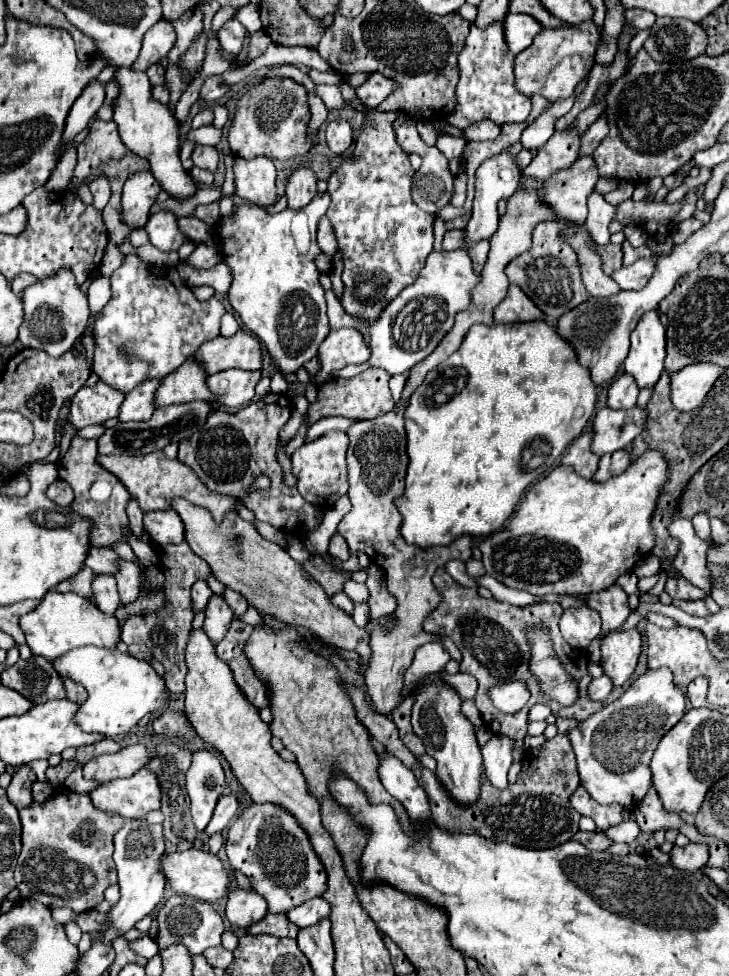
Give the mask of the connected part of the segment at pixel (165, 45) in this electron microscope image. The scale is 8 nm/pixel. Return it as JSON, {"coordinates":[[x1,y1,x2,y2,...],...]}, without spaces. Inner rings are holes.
{"coordinates":[[160,20,158,24,154,24,143,38,142,52,136,62,136,70,146,70,148,66,164,58,172,50,174,40,176,40,176,32,168,20]]}

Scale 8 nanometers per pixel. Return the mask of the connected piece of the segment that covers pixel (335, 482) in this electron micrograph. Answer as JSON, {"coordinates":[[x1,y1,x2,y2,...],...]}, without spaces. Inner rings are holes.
{"coordinates":[[328,432,294,452,292,472,298,478,298,492,304,496,306,502,328,510,332,508,332,502,336,502,340,496,348,492,346,448,348,448,346,432]]}

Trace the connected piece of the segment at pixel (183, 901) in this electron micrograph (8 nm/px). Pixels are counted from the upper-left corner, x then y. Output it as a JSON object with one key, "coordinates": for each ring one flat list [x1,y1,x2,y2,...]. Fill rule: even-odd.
{"coordinates":[[172,896,166,900,166,904,162,906,162,910,158,914,158,930,160,930,158,944,162,948,182,942,190,950,190,954,202,954,206,948,220,946,224,922,222,922,220,914,210,904,204,904,200,900,192,900,188,896]]}

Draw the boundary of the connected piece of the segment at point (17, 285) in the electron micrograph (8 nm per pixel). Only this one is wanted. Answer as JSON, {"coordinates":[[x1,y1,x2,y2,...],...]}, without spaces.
{"coordinates":[[24,272,24,274,16,276,16,280,12,280,12,290,20,296,20,294,22,294,22,290,24,290,24,288,28,288,30,284,34,284,34,282,36,282,36,278,34,278,32,274,26,274,26,272]]}

